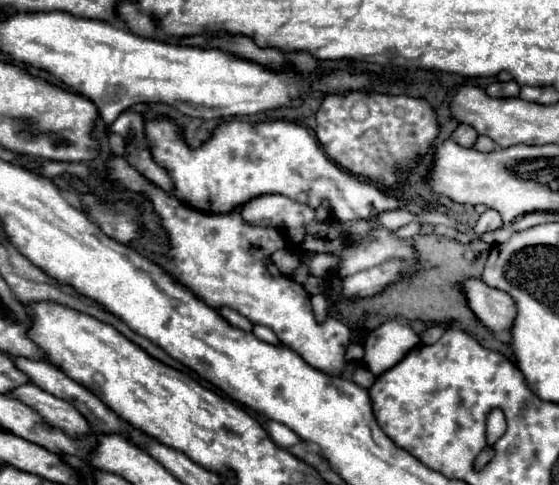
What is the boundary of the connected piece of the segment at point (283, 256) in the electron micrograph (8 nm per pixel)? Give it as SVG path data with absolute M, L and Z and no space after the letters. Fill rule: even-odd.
M285 249L275 251L269 259L277 265L277 269L279 269L283 275L291 275L291 273L297 269L297 265L299 265L299 257L297 257L293 251L285 251Z

